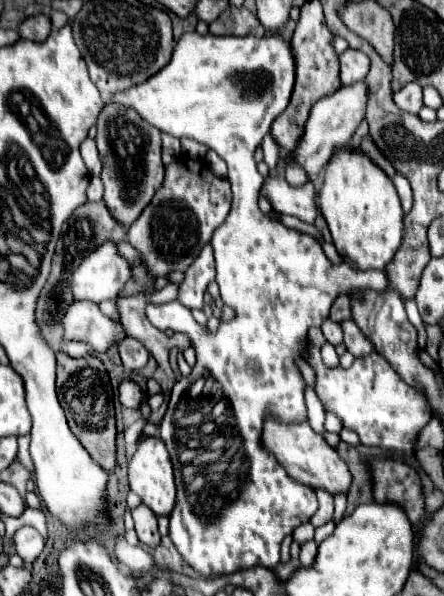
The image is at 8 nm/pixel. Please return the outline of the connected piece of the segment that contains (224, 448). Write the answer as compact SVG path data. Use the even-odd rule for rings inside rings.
M189 32L177 42L171 62L161 72L127 92L113 96L115 102L135 108L143 120L147 120L161 132L167 132L175 138L191 138L215 150L229 166L233 208L223 226L213 234L211 246L217 262L217 284L221 288L221 298L237 312L237 316L229 322L221 322L217 332L213 334L206 327L200 326L193 319L191 310L181 306L177 300L161 306L147 304L149 322L159 330L185 334L197 356L193 372L173 386L169 408L163 422L159 424L159 434L171 454L177 487L176 503L169 516L169 536L181 552L183 560L201 576L233 574L237 570L253 566L277 566L283 538L291 534L299 524L309 522L309 518L317 512L315 490L293 482L293 478L285 474L285 468L273 458L273 454L263 450L263 420L267 414L287 424L307 420L303 396L305 382L301 378L301 372L293 364L293 356L299 354L299 342L307 338L307 330L311 326L321 326L323 320L329 318L329 308L337 294L345 294L353 288L389 288L389 280L385 278L383 270L363 272L353 270L347 264L331 264L321 246L309 234L285 228L281 222L275 222L267 214L263 214L257 206L263 176L257 172L257 162L253 154L263 136L271 130L273 120L287 108L293 84L295 58L291 52L291 44L283 40L281 32L273 32L263 38L211 34L201 36L197 32ZM205 422L217 424L213 438L207 436L207 446L201 448L201 458L211 458L211 490L215 490L215 500L223 500L221 518L213 518L213 522L205 522L203 518L197 518L197 514L193 514L193 506L189 506L189 492L185 490L185 480L181 478L179 458L179 438L187 438L183 436L187 426Z

